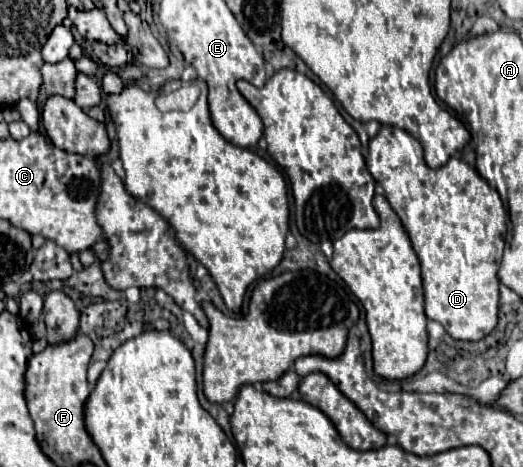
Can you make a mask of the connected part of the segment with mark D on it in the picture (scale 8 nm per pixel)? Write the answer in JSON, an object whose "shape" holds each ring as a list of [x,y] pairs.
{"shape":[[[383,126],[379,134],[369,142],[367,168],[371,176],[385,190],[385,198],[401,218],[413,250],[421,262],[423,276],[424,312],[427,318],[437,320],[455,340],[477,342],[485,338],[497,326],[499,312],[499,278],[497,270],[503,254],[503,232],[507,232],[507,212],[501,196],[495,188],[479,176],[479,172],[463,162],[451,158],[441,168],[429,168],[423,160],[419,142],[401,128]]]}

